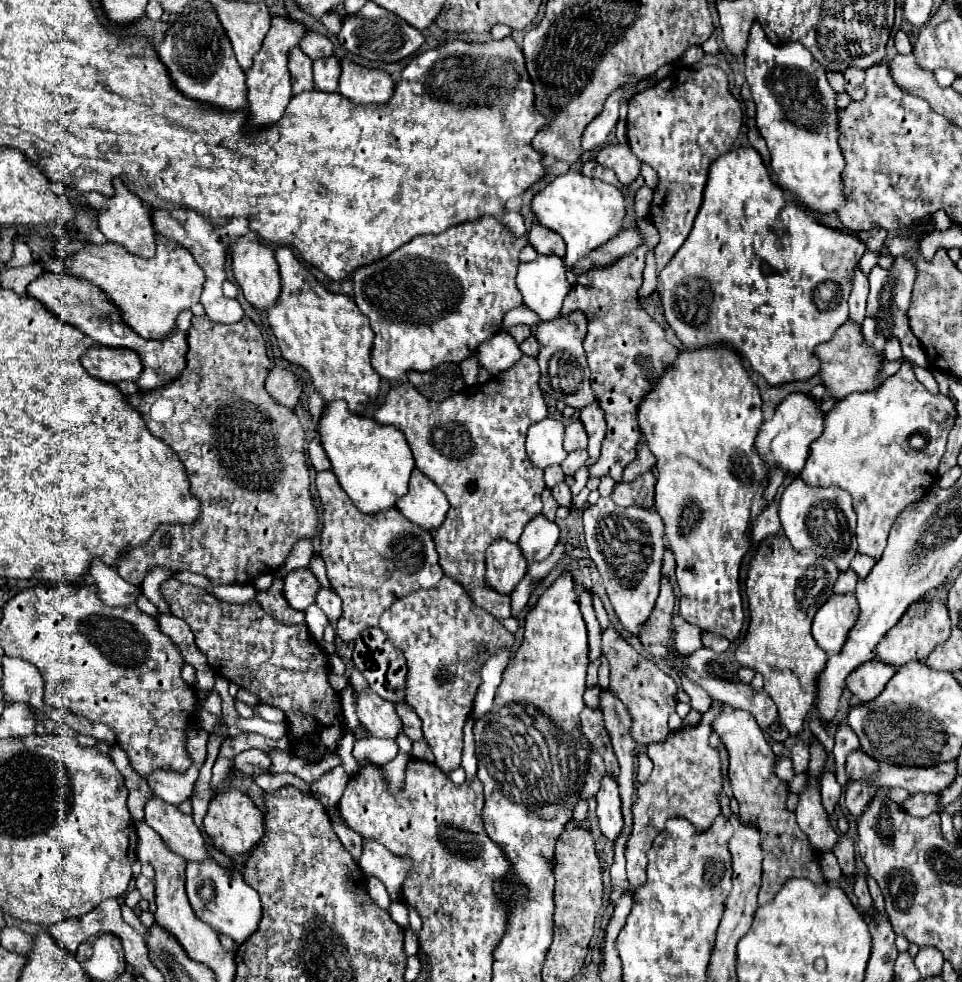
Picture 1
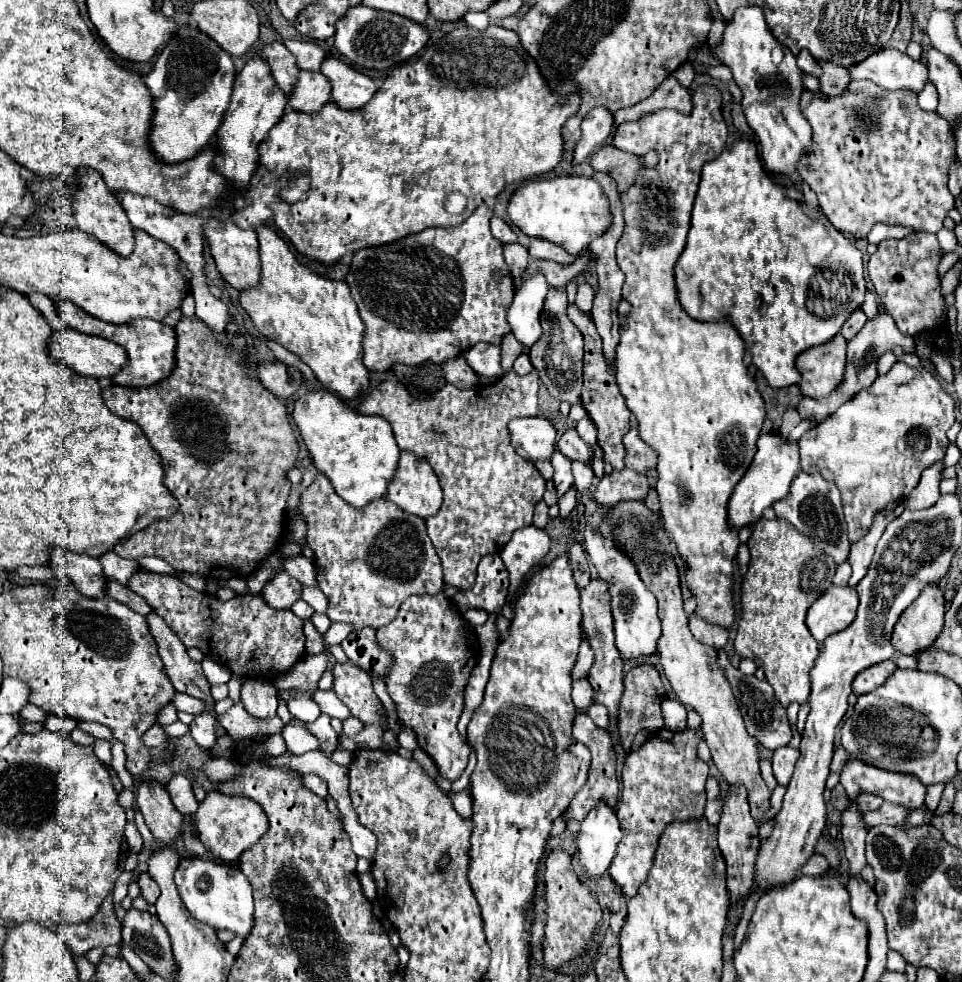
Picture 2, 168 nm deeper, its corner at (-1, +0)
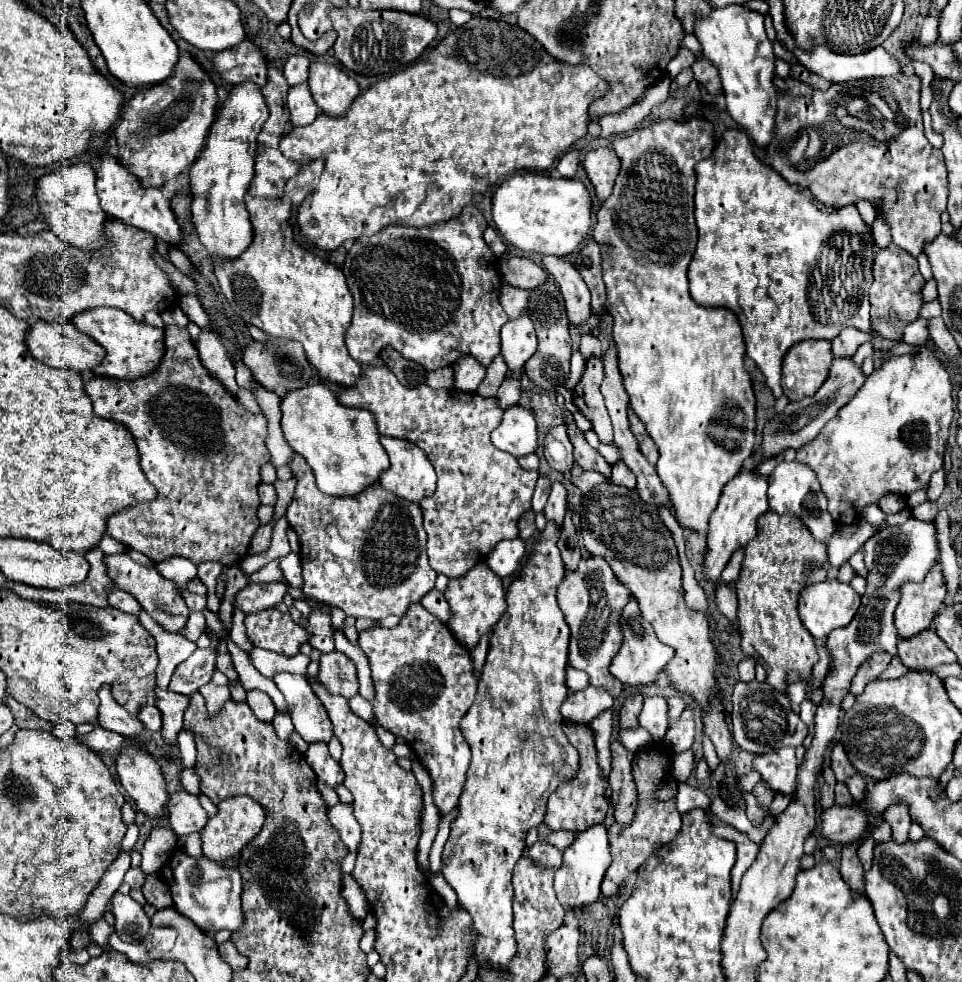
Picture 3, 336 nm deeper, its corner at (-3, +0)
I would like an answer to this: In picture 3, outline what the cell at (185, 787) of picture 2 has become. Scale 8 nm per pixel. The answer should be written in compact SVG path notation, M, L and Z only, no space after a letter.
M185 790L169 796L167 816L169 816L169 826L177 836L189 836L193 832L201 832L209 820L207 812L199 804L199 798L187 794Z

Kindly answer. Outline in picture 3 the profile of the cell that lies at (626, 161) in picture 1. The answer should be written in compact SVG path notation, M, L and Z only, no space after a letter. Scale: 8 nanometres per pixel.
M595 148L585 154L583 168L595 188L597 200L603 202L611 194L615 178L619 176L619 158L609 148Z

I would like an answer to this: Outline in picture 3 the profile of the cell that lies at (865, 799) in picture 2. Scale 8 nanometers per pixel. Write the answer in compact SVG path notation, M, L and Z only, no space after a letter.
M855 774L855 776L847 778L847 788L849 788L849 792L851 792L851 796L855 800L861 800L863 794L865 794L865 780L863 780L863 776Z

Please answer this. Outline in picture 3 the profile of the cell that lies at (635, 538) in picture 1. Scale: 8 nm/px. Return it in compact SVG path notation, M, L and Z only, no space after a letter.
M631 598L621 614L621 628L623 628L623 644L617 652L617 656L611 660L611 674L621 680L627 686L651 686L657 682L659 672L665 668L665 664L673 658L671 646L665 646L655 636L655 630L649 626L647 620L643 620L637 600Z

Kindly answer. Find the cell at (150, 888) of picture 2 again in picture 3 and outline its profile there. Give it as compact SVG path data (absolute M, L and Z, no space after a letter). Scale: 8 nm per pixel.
M149 874L145 878L145 884L141 888L145 900L149 904L153 904L157 910L169 908L171 906L171 894L169 894L169 886L163 882L163 878L159 874Z

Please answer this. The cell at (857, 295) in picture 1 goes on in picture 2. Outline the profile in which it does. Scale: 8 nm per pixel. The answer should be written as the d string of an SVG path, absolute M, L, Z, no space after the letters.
M857 308L857 310L853 310L853 314L847 318L847 322L843 324L841 334L843 334L847 340L851 340L851 338L863 328L865 322L867 322L867 316L865 316L863 308Z

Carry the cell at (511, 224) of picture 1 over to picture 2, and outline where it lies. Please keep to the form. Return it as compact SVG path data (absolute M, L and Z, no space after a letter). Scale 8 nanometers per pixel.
M497 216L491 218L491 232L493 232L493 236L495 236L497 240L501 240L503 244L517 240L515 230L513 230L505 220L501 220L501 218L497 218Z

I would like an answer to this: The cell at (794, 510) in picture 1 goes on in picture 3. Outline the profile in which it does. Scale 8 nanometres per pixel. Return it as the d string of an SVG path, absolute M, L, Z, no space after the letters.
M783 460L769 474L767 484L769 484L769 490L767 490L769 508L773 512L795 514L799 520L805 522L805 526L811 530L811 534L821 542L827 542L833 536L837 524L831 518L831 514L827 512L827 498L823 496L823 492L819 488L819 480L815 478L815 474L811 470L807 470L807 466L803 466L797 460Z

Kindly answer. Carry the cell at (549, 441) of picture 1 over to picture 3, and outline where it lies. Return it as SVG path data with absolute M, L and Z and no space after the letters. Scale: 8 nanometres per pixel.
M511 406L505 410L501 424L491 432L491 442L503 452L519 458L535 452L537 448L537 424L527 408Z

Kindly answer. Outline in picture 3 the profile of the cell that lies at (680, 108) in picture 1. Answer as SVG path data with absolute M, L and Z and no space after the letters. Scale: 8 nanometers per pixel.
M691 118L685 122L677 120L663 120L657 124L651 124L647 128L635 130L629 136L615 138L613 140L613 152L621 160L619 178L615 180L611 196L601 204L597 212L597 224L591 232L591 238L601 248L601 268L603 268L603 282L607 286L607 312L613 316L613 338L615 346L619 348L619 370L623 376L625 390L629 394L629 406L633 412L641 418L641 422L647 428L647 434L653 438L653 442L659 448L659 460L657 460L657 474L663 482L663 486L669 490L671 502L675 506L675 516L681 526L687 526L691 530L697 530L701 534L707 534L707 524L711 512L717 508L717 500L721 496L723 486L741 470L741 464L747 456L753 454L755 444L755 396L753 386L747 370L743 368L743 356L745 356L745 342L741 336L741 324L737 316L727 308L705 308L693 302L689 294L689 280L687 280L687 268L693 258L695 246L697 246L697 226L693 218L693 194L695 194L695 164L703 158L709 158L713 152L713 124L707 120Z

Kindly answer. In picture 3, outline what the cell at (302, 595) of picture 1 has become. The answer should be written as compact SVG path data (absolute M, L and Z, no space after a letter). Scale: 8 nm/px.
M269 582L269 584L249 584L243 590L235 594L233 606L243 610L245 614L267 610L279 602L283 602L283 596L287 592L287 586L281 582Z

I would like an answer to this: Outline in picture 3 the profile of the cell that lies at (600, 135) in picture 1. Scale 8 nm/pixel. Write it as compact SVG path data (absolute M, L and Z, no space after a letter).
M567 152L567 154L561 158L561 162L557 164L557 172L559 172L563 178L573 178L577 166L579 166L579 152Z

